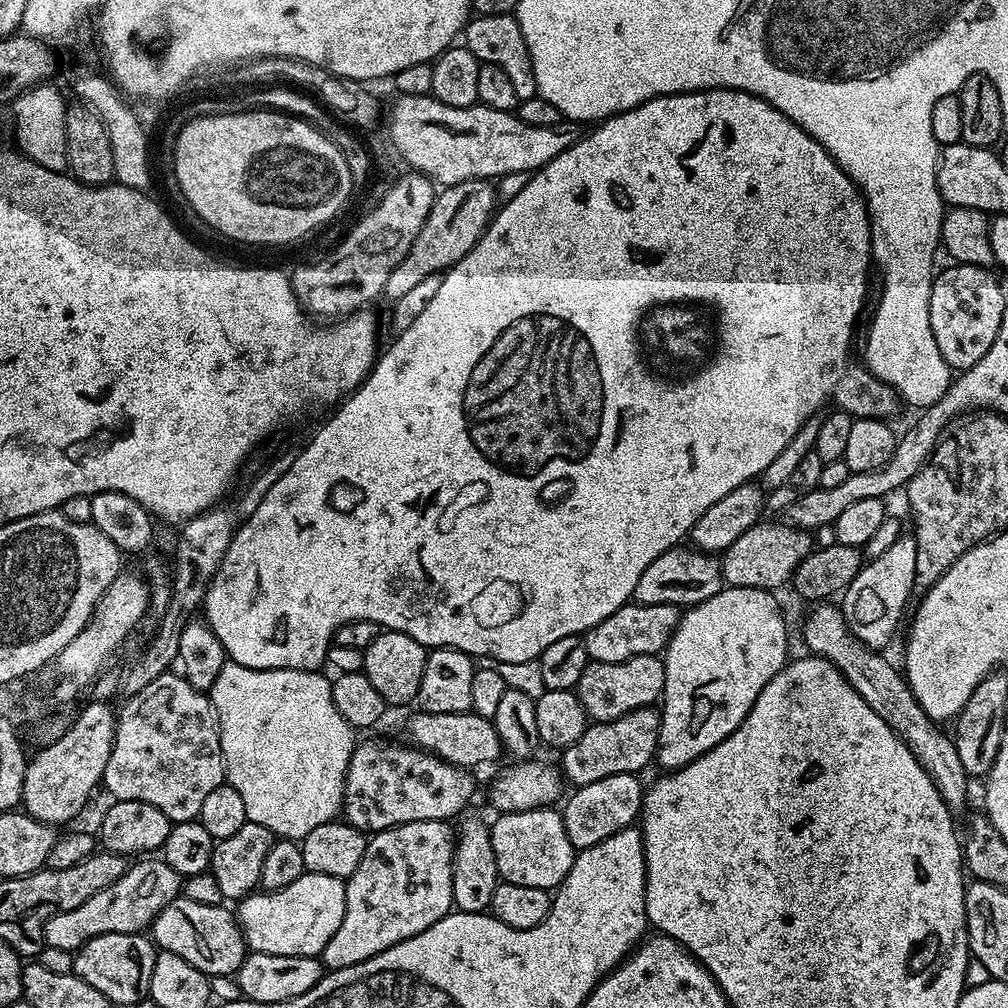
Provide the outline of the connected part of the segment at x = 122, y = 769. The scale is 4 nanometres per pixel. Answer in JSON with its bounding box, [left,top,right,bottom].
[103,670,226,824]

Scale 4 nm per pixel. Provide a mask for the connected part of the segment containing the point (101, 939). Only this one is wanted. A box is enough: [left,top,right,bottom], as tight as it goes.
[72,932,157,1006]

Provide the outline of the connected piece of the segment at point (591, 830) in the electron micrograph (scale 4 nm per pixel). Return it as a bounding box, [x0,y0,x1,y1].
[562,773,645,848]

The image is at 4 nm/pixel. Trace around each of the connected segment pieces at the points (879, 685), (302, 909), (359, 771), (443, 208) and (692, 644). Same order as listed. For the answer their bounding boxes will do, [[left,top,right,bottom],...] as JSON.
[[804,602,968,814],[238,872,346,957],[342,740,476,834],[383,180,498,302],[654,586,789,770]]

